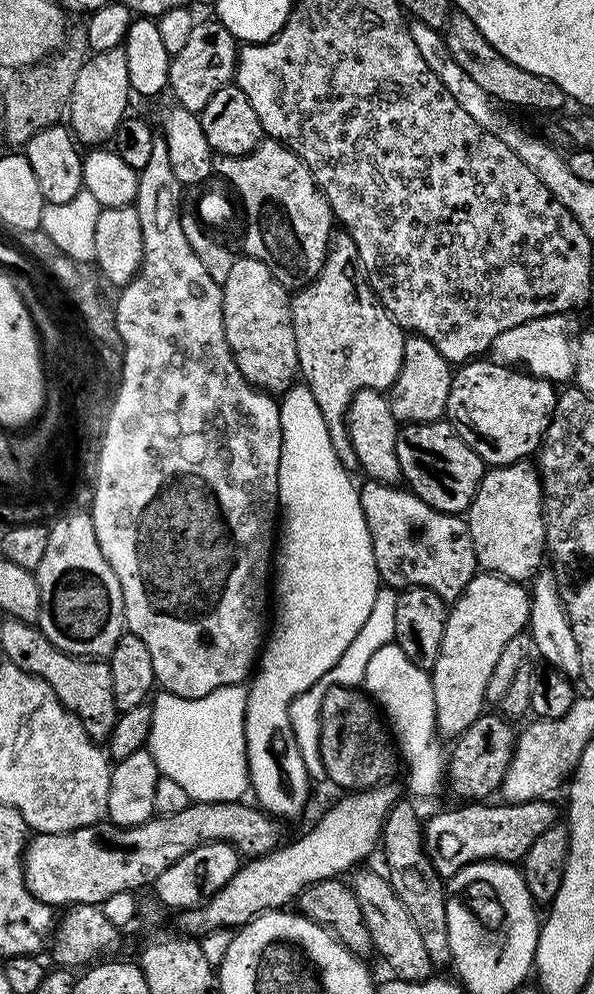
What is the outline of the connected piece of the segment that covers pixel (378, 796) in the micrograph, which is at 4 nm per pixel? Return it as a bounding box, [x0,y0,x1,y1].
[179,782,398,938]

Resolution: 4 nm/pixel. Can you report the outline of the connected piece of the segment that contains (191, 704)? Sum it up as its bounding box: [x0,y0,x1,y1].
[146,684,249,802]

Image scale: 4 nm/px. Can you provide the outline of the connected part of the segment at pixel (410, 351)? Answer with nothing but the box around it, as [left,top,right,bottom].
[387,335,453,424]

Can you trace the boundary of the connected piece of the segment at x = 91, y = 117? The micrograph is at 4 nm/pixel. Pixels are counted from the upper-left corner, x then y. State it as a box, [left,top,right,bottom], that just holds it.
[66,46,132,146]

